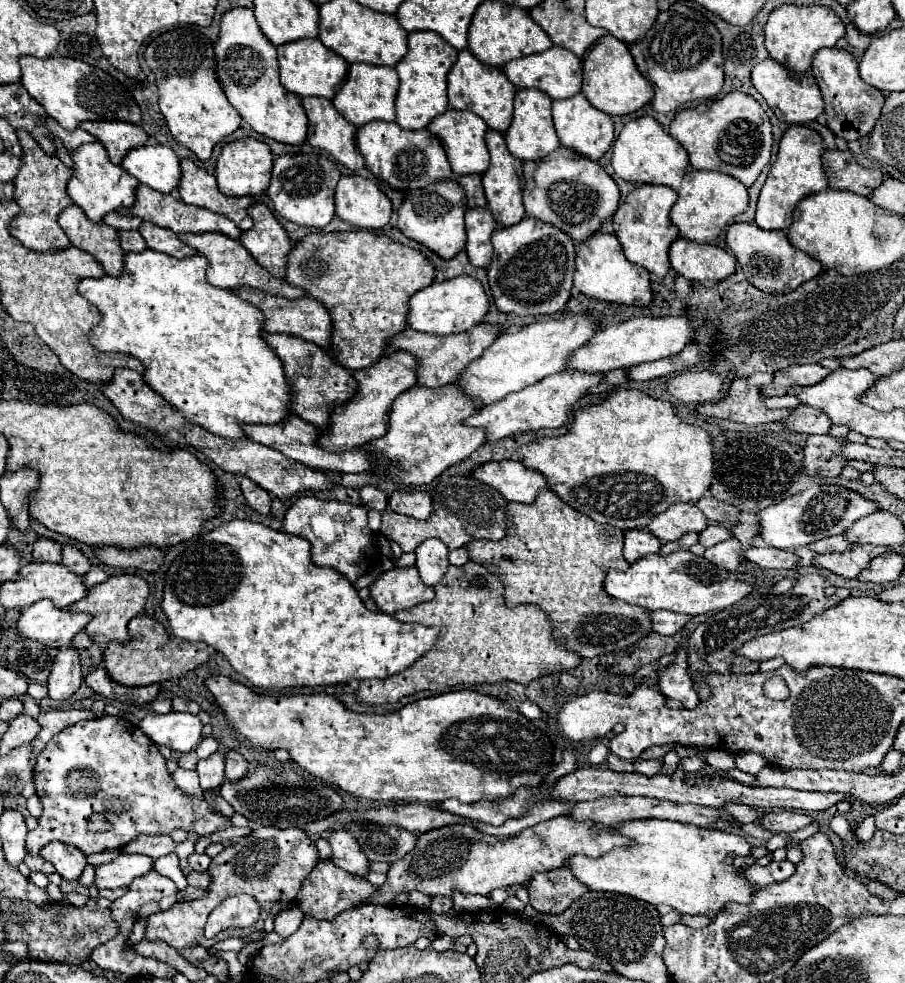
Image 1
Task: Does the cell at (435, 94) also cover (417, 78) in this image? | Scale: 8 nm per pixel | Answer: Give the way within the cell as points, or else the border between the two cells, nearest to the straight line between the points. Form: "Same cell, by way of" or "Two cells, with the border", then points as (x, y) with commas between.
Same cell, by way of (427, 85)

